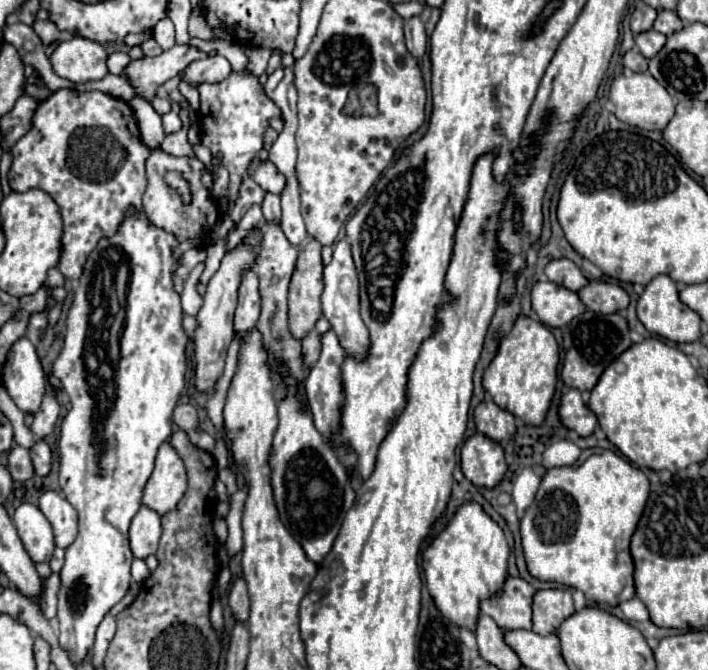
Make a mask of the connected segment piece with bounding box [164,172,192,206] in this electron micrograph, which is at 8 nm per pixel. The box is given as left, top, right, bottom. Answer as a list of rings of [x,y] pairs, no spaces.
[[[166,172],[164,182],[166,182],[166,186],[168,186],[170,190],[174,190],[174,192],[178,192],[178,194],[180,194],[182,204],[186,204],[186,206],[188,206],[188,204],[192,202],[190,184],[188,184],[188,180],[186,180],[180,172]]]

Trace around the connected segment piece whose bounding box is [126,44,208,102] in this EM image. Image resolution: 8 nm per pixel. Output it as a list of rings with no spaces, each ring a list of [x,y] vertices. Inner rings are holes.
[[[176,44],[168,52],[162,52],[154,58],[142,58],[132,60],[126,66],[126,78],[130,84],[138,90],[138,94],[144,100],[152,100],[156,90],[170,78],[174,78],[178,72],[182,72],[190,62],[198,58],[206,58],[208,54],[201,52],[190,44]]]

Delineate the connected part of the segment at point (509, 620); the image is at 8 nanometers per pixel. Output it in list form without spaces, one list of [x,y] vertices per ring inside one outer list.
[[[508,576],[498,594],[480,602],[482,614],[490,616],[502,630],[532,628],[530,600],[536,590],[522,578]]]

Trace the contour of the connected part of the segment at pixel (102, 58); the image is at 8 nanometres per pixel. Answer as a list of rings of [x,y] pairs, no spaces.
[[[82,36],[60,42],[50,56],[54,72],[70,82],[102,80],[104,76],[108,76],[106,60],[108,52],[104,50],[104,46]]]

